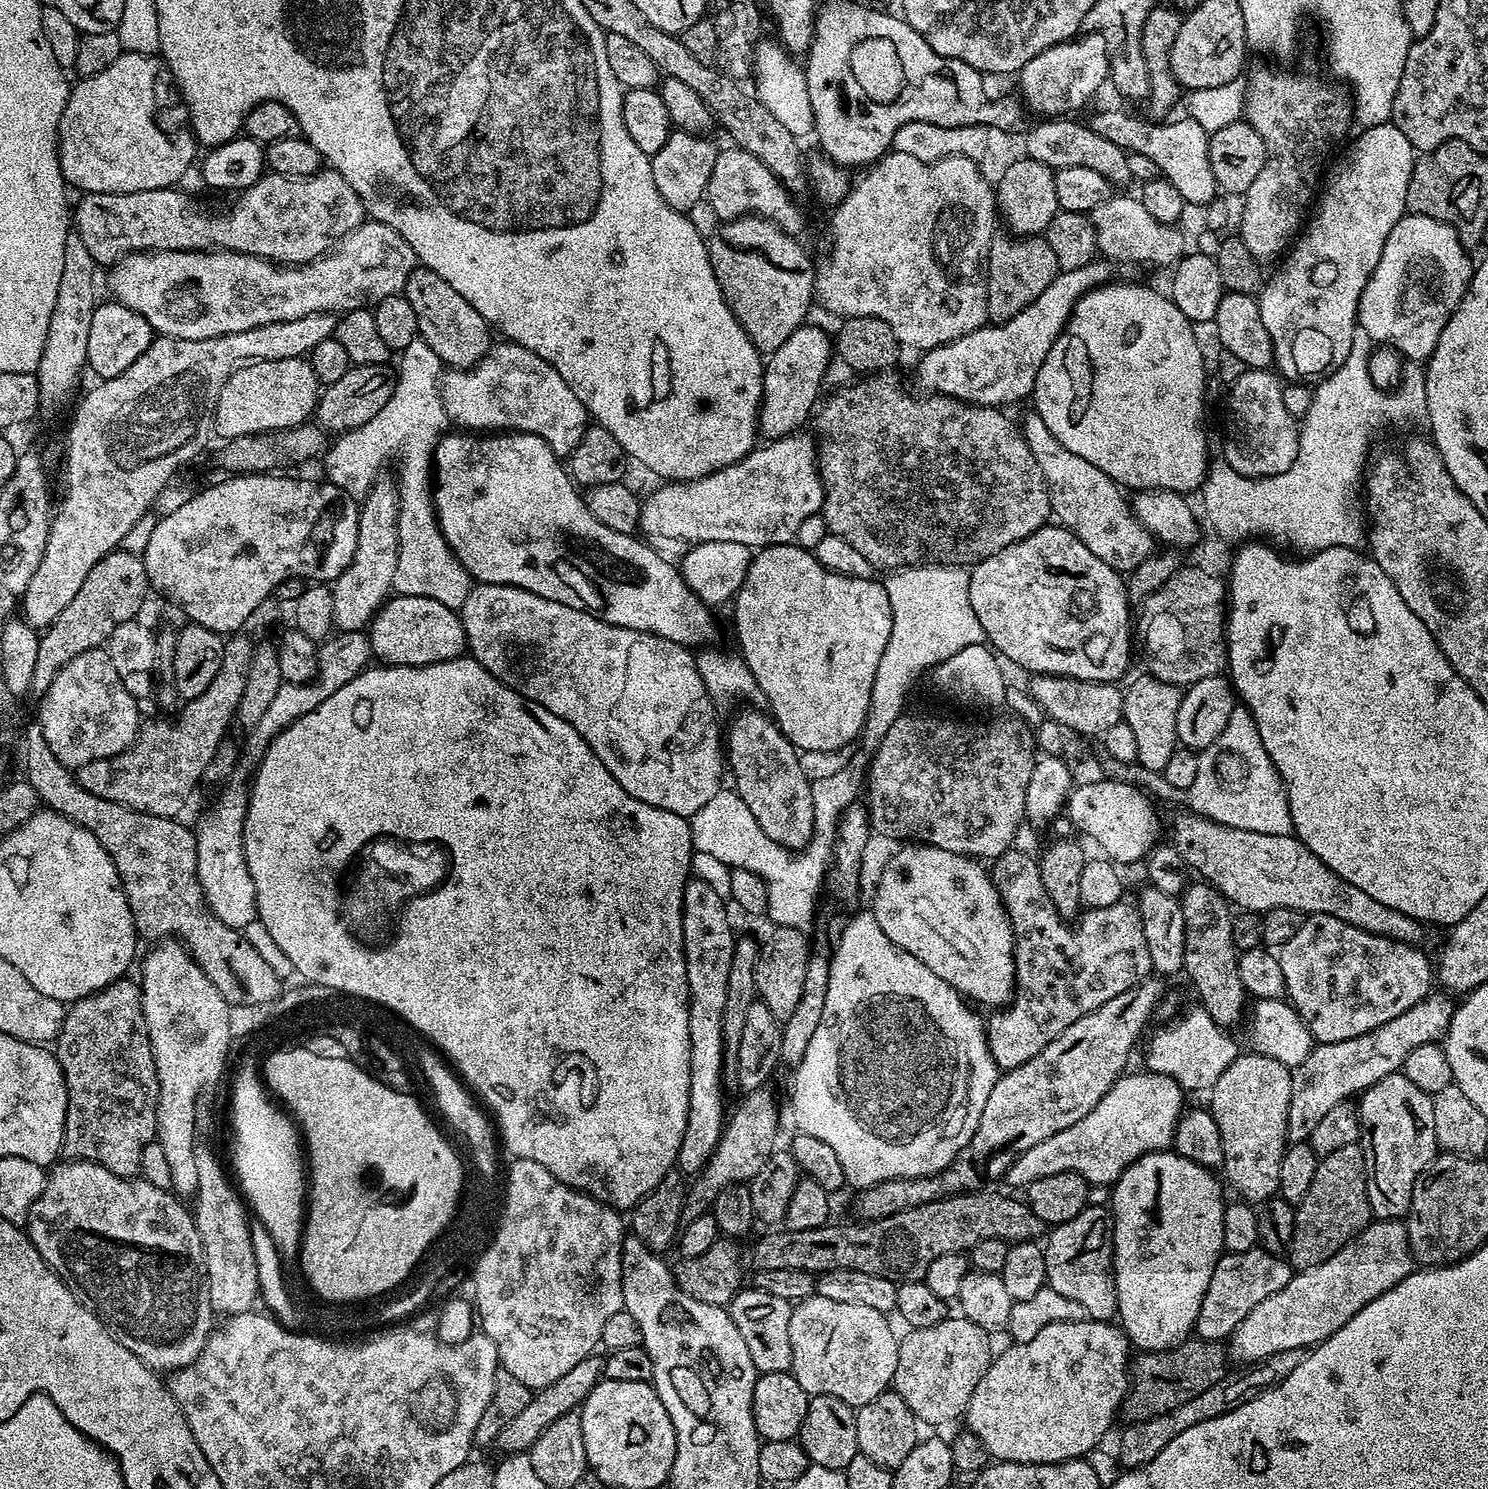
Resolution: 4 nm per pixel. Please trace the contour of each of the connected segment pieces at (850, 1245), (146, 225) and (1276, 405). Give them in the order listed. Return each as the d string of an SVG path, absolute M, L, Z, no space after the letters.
M988 1191L961 1192L958 1196L946 1196L881 1220L860 1224L829 1222L814 1230L772 1230L752 1248L753 1269L761 1272L802 1270L813 1274L830 1270L862 1270L862 1274L878 1274L878 1278L886 1278L899 1286L925 1281L930 1266L942 1255L967 1253L983 1239L1027 1244L1039 1241L1045 1235L1042 1218L1034 1214L1027 1202Z
M324 166L321 167L320 171L315 172L314 174L310 174L309 176L303 176L302 178L290 178L289 176L283 176L282 174L278 174L277 172L268 172L267 174L261 176L260 180L258 182L254 182L254 186L250 186L248 189L246 189L244 192L239 193L235 197L236 200L232 204L232 209L229 210L229 212L212 212L208 213L206 209L203 208L202 205L199 204L198 201L195 200L192 196L187 196L184 192L176 192L180 191L177 190L175 187L170 188L159 188L158 190L142 190L141 192L86 192L83 193L79 198L80 201L75 201L74 204L74 231L78 233L83 241L83 245L87 247L88 250L90 250L90 254L93 256L95 263L97 265L102 266L102 264L105 264L105 266L111 266L116 263L117 260L120 259L122 256L127 256L129 252L173 252L174 250L182 250L183 252L194 252L197 250L208 250L208 249L216 249L216 250L227 250L229 252L245 252L246 254L250 254L251 256L261 256L264 260L270 260L273 264L282 264L285 266L291 266L294 264L309 264L311 260L317 260L320 256L324 255L325 252L329 251L335 245L337 242L339 242L340 239L342 239L343 236L346 234L350 234L354 229L356 229L360 224L364 223L366 219L366 213L364 211L364 204L361 202L361 200L358 198L358 194L354 194L354 186L350 186L350 182L346 182L346 178L342 178L342 174L338 174L335 170L335 168L331 166Z
M1245 368L1227 391L1228 413L1224 416L1222 459L1230 466L1234 466L1234 470L1238 470L1238 474L1242 474L1248 480L1270 478L1274 474L1282 474L1282 470L1290 470L1298 454L1300 430L1297 417L1292 416L1290 410L1286 410L1281 377L1275 371L1266 368Z

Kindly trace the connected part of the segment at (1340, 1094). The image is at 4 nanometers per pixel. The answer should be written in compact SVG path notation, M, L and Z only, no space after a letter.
M1436 995L1425 996L1414 1006L1410 1006L1410 1010L1398 1014L1398 1018L1382 1022L1382 1026L1366 1034L1358 1034L1358 1038L1346 1038L1346 1042L1316 1044L1309 1057L1298 1067L1291 1069L1290 1110L1286 1120L1288 1144L1311 1141L1314 1126L1322 1122L1325 1114L1330 1114L1334 1106L1359 1097L1370 1086L1382 1082L1382 1078L1401 1071L1410 1050L1443 1041L1448 1023L1452 1021L1454 1004L1448 1001L1451 999L1447 995Z

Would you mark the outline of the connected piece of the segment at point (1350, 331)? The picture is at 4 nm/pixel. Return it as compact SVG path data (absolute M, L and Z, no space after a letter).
M1391 122L1379 124L1373 128L1364 128L1361 133L1361 136L1345 150L1344 157L1336 165L1334 165L1335 163L1331 165L1331 168L1333 167L1332 173L1330 173L1330 168L1326 179L1323 181L1322 191L1318 196L1318 203L1315 205L1315 208L1317 207L1316 217L1313 220L1311 217L1307 221L1306 231L1291 245L1290 251L1287 253L1287 256L1289 255L1288 261L1273 276L1269 275L1267 277L1264 287L1258 293L1262 326L1266 326L1266 330L1270 334L1272 345L1274 346L1275 371L1288 382L1304 382L1309 379L1307 376L1316 376L1315 378L1323 377L1325 374L1331 372L1333 368L1342 366L1342 362L1346 362L1346 354L1350 354L1350 342L1354 342L1354 334L1358 331L1356 311L1360 305L1362 290L1366 286L1370 274L1374 274L1374 270L1378 266L1378 258L1382 258L1382 246L1386 246L1386 238L1390 238L1390 230L1406 214L1408 207L1406 190L1410 186L1410 174L1412 173L1413 166L1416 165L1416 157L1418 155L1416 149L1413 148L1410 142L1410 138L1406 138L1406 134L1402 134L1402 130L1398 130L1398 126Z

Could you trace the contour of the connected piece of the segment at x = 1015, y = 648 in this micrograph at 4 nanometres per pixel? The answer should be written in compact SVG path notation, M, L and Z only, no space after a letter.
M1049 522L1044 527L1034 530L1034 534L998 550L998 554L990 554L990 558L971 565L968 577L970 578L970 606L974 606L974 614L978 614L978 622L982 622L984 639L1007 663L1009 660L1010 663L1025 668L1028 674L1069 676L1072 680L1089 680L1092 684L1111 684L1119 681L1119 676L1127 670L1130 652L1128 642L1128 632L1130 636L1130 616L1128 620L1130 597L1125 577L1110 566L1106 566L1106 562L1102 562L1102 558L1090 554L1090 550L1086 550L1084 543L1069 528Z

